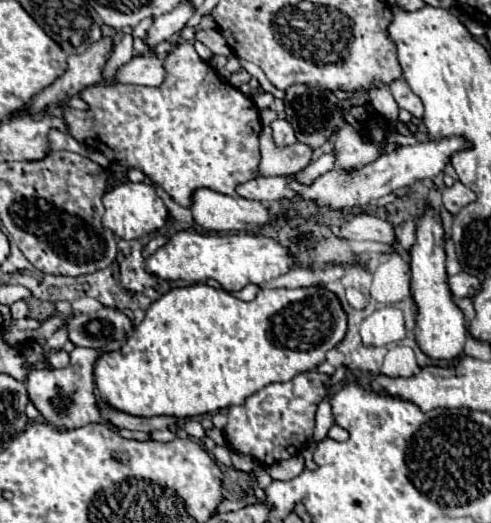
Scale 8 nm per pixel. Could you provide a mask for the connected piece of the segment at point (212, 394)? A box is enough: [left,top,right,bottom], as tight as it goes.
[95,283,347,417]

